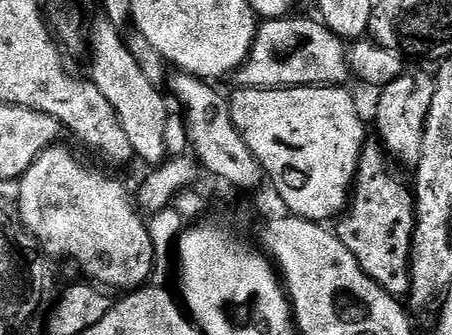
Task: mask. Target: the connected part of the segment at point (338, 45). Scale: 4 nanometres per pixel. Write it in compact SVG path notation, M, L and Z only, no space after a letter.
M294 16L262 21L246 63L233 74L242 88L340 87L351 78L346 45L322 21Z

